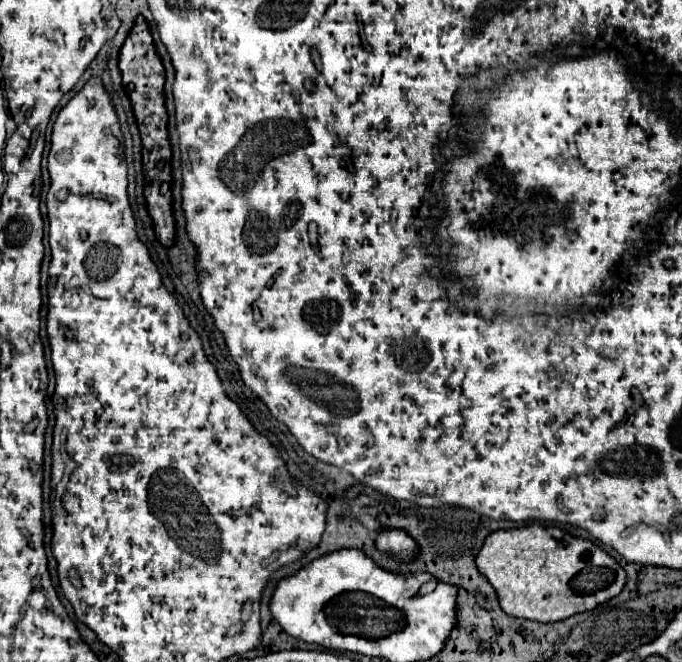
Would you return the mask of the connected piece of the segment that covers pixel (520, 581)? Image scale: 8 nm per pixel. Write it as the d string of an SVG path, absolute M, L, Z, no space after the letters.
M542 525L490 533L476 555L476 567L494 587L506 615L538 623L590 611L618 595L626 583L624 569L600 547L568 533L562 539L554 527Z

